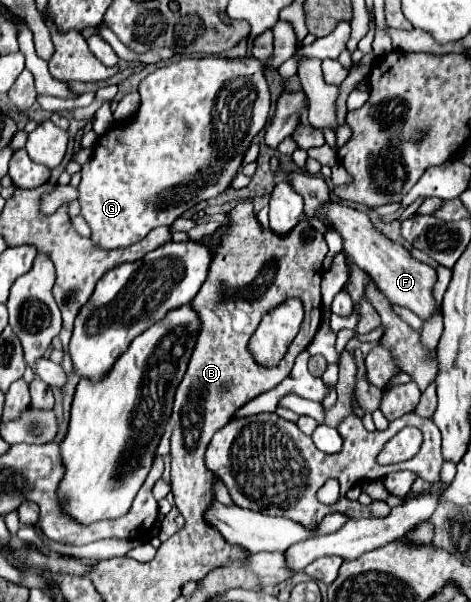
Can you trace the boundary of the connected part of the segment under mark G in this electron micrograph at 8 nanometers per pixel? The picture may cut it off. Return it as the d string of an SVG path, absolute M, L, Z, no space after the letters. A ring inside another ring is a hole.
M223 57L181 59L177 63L161 67L157 71L153 71L151 75L147 75L139 83L139 93L141 93L141 105L139 105L137 113L135 113L135 117L131 117L131 121L127 121L127 123L113 121L113 125L107 129L107 133L103 133L95 141L93 157L89 159L89 163L83 165L83 177L81 177L81 183L77 187L79 189L81 215L91 227L91 241L93 241L93 245L97 245L101 249L119 249L119 247L129 247L133 243L139 243L155 227L161 227L161 225L169 227L187 209L199 205L201 201L207 201L207 199L213 199L213 197L219 197L221 193L225 193L229 189L231 181L241 171L243 157L245 157L247 149L251 147L255 135L265 127L265 123L269 119L269 109L271 109L271 93L269 93L265 75L263 75L263 63L259 63L255 57L249 57L249 59L223 59Z

